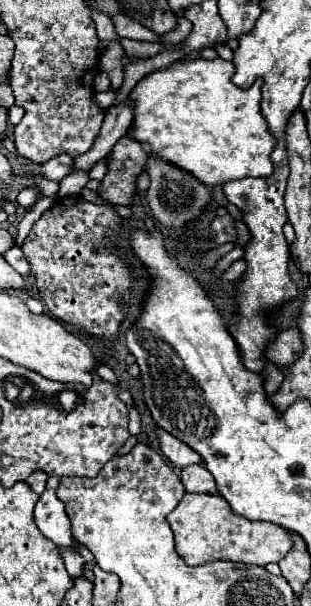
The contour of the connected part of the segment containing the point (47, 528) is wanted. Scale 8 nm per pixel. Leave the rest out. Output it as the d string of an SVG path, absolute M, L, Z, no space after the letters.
M45 490L35 506L35 522L39 530L53 540L61 550L69 550L79 554L77 540L73 538L69 518L65 514L63 502L55 496L53 490Z

